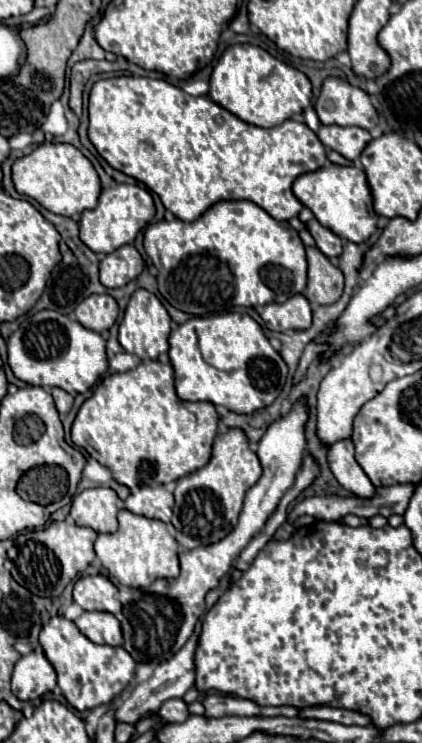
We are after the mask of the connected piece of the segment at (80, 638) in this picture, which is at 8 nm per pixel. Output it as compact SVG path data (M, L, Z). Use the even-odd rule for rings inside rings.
M51 617L39 633L39 643L45 651L45 657L57 671L57 685L61 687L69 705L77 711L93 709L105 703L111 703L127 687L135 675L135 661L123 647L95 645L89 641L73 621L65 617Z

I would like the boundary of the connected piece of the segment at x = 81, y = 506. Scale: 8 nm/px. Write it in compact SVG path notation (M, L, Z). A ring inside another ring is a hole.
M109 487L85 489L71 503L71 517L81 527L91 527L97 533L113 533L117 529L119 497Z

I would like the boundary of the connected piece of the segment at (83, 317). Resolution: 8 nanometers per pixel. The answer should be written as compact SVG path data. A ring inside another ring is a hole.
M89 295L83 303L79 303L73 315L83 327L101 333L117 321L119 307L111 295Z

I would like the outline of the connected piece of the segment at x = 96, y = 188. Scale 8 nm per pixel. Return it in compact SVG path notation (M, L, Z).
M41 143L29 155L23 155L13 163L13 183L17 193L39 201L45 209L57 215L75 215L97 205L101 193L99 175L91 161L69 143Z

